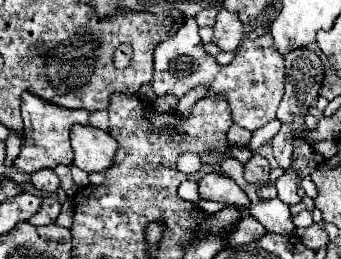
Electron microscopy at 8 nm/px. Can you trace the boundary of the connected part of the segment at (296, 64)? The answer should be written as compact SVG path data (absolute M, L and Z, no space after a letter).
M309 47L291 49L285 55L285 67L285 95L281 99L277 119L291 123L291 129L297 135L297 127L305 127L303 117L319 97L325 67L323 57Z

